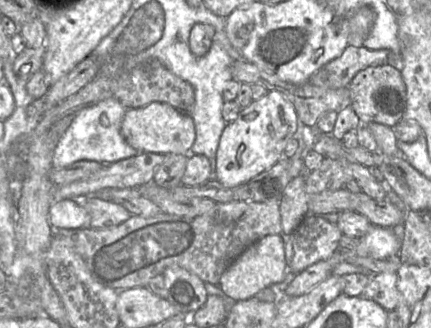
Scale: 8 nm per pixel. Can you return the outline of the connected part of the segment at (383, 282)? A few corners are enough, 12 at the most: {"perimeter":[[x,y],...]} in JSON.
{"perimeter":[[396,272],[372,276],[359,297],[394,311],[400,301]]}

